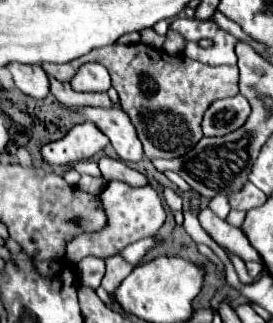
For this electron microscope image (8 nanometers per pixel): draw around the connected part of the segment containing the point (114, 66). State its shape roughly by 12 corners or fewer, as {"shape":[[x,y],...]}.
{"shape":[[144,43],[108,45],[66,65],[102,63],[144,155],[182,157],[202,113],[238,93],[236,67]]}

